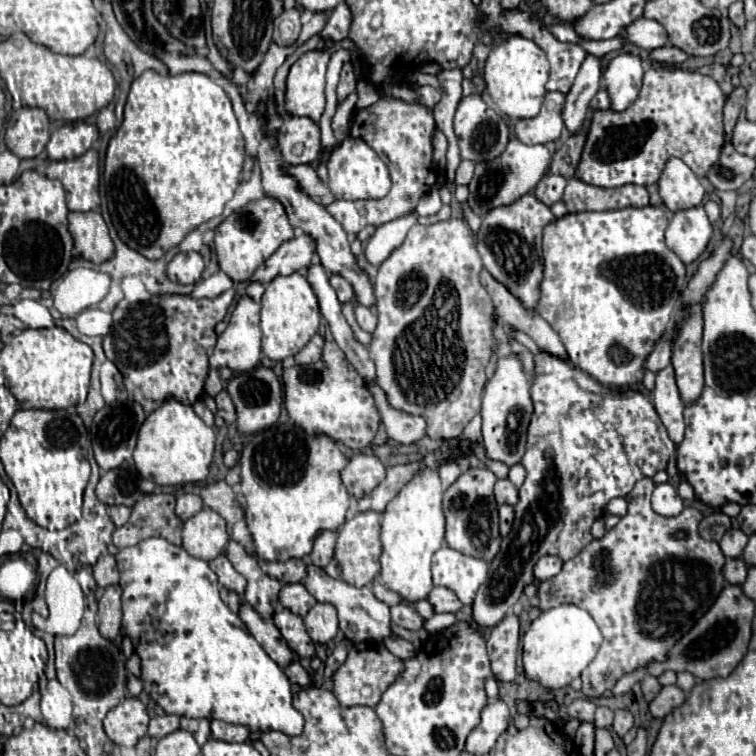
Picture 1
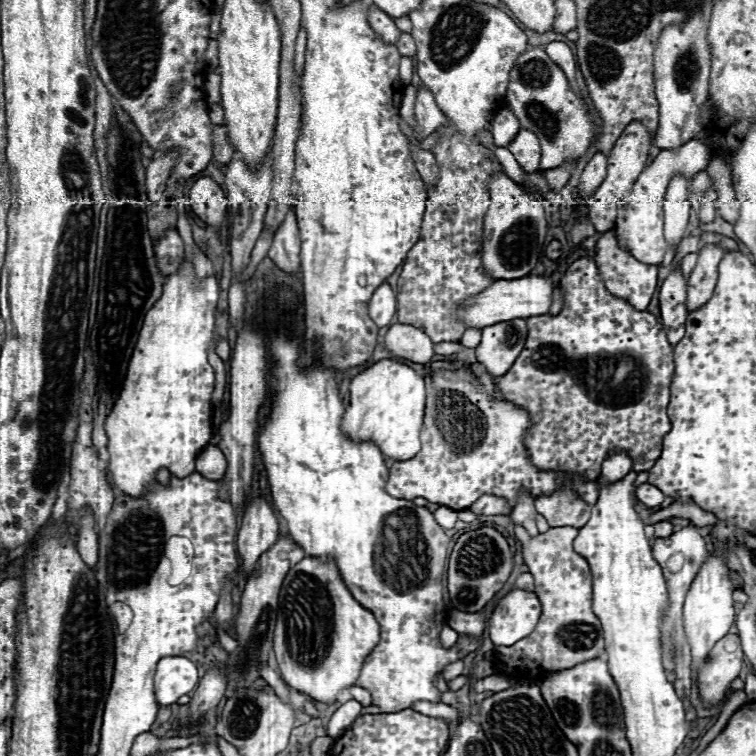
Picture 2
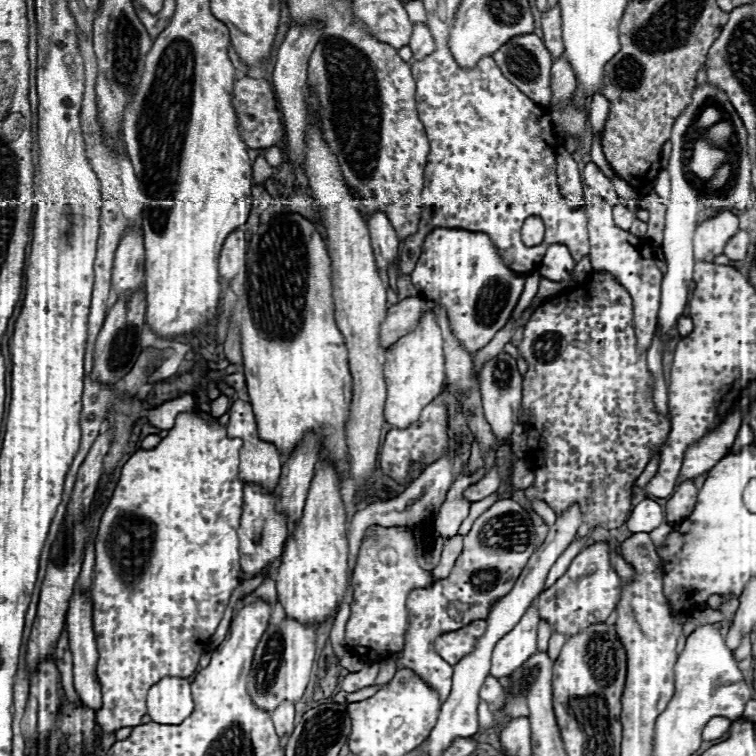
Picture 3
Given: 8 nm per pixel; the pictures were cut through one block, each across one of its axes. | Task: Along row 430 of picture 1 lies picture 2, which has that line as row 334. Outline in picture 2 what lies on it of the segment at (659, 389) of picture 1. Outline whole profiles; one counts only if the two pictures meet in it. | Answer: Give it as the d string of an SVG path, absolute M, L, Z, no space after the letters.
M676 268L660 288L660 312L662 324L672 346L684 338L684 322L688 316L686 310L686 278L680 268Z

